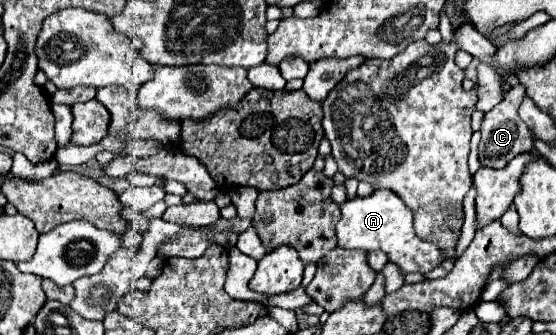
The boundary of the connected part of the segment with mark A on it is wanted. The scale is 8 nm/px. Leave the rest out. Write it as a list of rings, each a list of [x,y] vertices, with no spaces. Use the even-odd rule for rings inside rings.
[[[375,190],[367,198],[347,200],[341,206],[341,220],[335,226],[341,248],[361,248],[361,250],[383,250],[391,262],[395,262],[405,274],[421,272],[427,274],[441,264],[441,252],[435,244],[425,242],[413,232],[411,210],[389,190]]]

